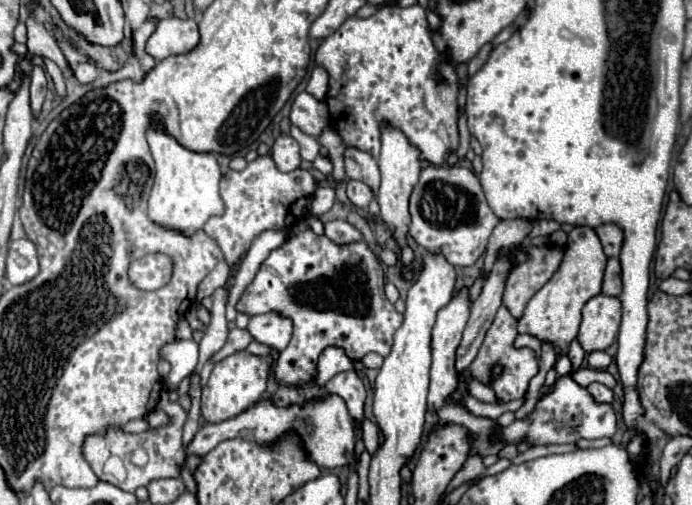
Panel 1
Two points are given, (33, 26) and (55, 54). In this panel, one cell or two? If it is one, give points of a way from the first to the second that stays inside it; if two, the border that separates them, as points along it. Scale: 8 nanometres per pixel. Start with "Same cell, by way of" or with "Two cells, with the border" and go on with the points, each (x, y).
Same cell, by way of (46, 40)

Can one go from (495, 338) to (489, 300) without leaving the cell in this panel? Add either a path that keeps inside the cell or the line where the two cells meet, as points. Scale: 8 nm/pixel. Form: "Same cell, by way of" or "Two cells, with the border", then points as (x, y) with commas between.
Two cells, with the border (460, 374), (470, 367), (478, 356), (480, 347), (486, 338), (486, 333), (488, 333), (488, 329), (492, 326), (496, 313), (503, 306)

